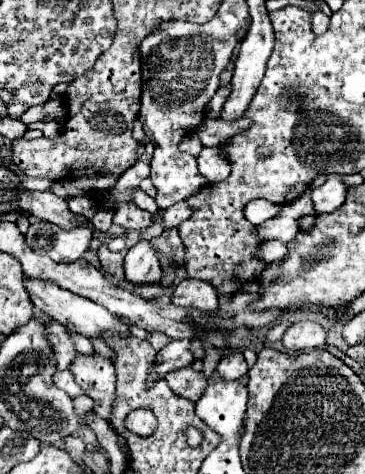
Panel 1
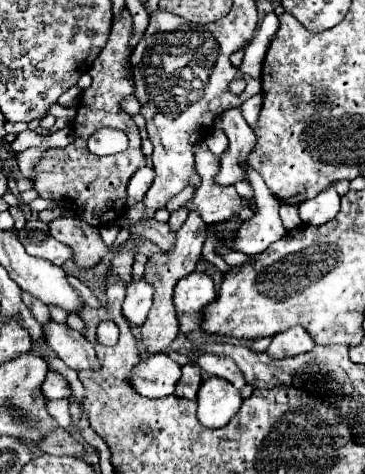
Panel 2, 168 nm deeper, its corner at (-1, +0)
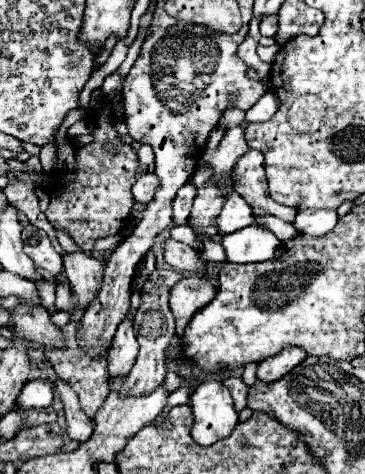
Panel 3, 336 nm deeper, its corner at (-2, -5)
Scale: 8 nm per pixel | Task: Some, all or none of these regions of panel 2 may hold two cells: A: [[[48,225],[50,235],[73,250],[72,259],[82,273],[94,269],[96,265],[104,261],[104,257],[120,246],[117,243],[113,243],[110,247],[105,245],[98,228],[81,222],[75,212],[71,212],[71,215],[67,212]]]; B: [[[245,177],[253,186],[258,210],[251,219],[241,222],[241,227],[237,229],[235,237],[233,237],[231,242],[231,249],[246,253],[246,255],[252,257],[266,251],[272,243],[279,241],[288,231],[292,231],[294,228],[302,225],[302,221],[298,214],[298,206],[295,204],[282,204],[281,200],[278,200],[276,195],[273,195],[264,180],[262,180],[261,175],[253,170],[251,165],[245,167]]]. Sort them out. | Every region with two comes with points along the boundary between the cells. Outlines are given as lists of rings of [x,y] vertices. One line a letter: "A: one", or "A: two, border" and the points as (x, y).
A: one
B: two, border (281, 203), (278, 209), (278, 216), (287, 231)

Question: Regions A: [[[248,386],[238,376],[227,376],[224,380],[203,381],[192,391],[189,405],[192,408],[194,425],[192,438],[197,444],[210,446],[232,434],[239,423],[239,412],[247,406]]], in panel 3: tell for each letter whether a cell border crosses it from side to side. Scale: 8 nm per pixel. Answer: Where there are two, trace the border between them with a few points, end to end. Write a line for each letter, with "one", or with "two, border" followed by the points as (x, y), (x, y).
A: two, border (221, 381), (229, 391), (233, 407), (238, 412)

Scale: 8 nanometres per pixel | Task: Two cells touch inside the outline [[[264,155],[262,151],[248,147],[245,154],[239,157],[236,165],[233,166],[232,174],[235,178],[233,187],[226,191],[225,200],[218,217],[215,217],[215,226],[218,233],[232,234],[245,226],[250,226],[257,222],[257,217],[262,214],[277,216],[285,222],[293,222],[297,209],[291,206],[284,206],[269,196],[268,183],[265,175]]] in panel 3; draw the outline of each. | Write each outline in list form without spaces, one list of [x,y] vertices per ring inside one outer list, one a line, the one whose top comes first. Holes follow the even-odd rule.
[[[248,147],[233,166],[235,180],[232,189],[253,208],[255,216],[267,214],[277,216],[285,222],[293,222],[297,209],[284,206],[269,196],[264,162],[262,151]]]
[[[232,188],[226,191],[220,214],[215,217],[218,233],[222,235],[232,234],[232,232],[250,226],[255,222],[257,222],[257,216],[254,215],[253,208],[246,203],[246,200]]]

